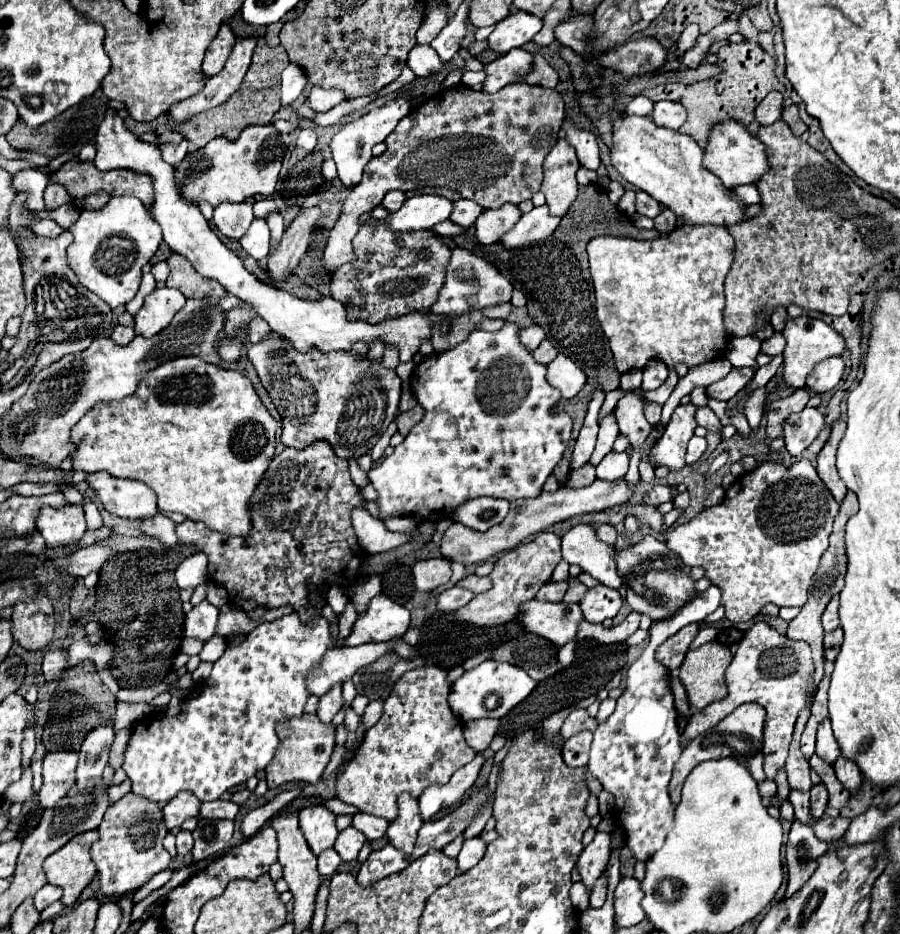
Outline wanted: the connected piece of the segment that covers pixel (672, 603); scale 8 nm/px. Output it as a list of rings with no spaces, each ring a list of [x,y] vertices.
[[[646,535],[640,543],[630,545],[622,551],[618,549],[614,553],[614,561],[628,587],[628,605],[642,615],[652,617],[654,621],[676,613],[696,595],[694,581],[690,579],[690,567],[684,567],[680,557],[676,557],[676,553],[666,547],[666,543],[658,541],[652,535]]]

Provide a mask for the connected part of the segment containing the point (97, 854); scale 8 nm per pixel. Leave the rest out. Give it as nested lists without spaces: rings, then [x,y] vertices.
[[[130,791],[108,807],[98,833],[100,839],[92,845],[92,861],[98,867],[100,891],[106,897],[118,899],[130,895],[148,883],[156,873],[168,869],[170,853],[162,845],[168,829],[164,827],[160,803],[148,801],[146,797],[136,797]]]

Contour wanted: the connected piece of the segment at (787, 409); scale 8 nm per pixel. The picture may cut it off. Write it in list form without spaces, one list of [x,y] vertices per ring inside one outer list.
[[[772,379],[766,387],[768,387],[768,437],[770,439],[778,439],[782,437],[784,433],[784,425],[786,425],[786,419],[792,415],[792,413],[798,413],[806,407],[808,399],[810,399],[810,393],[806,389],[798,389],[794,391],[794,395],[790,397],[780,397],[780,399],[774,399],[774,385],[776,385],[776,379]]]

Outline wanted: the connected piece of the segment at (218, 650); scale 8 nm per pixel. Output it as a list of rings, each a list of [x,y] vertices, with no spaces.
[[[215,636],[214,641],[212,639],[204,644],[202,651],[200,651],[200,655],[198,655],[200,661],[210,661],[210,663],[214,663],[214,661],[226,651],[228,646],[226,638],[222,638],[223,643],[219,644],[215,644],[216,639],[218,639],[218,637]]]

